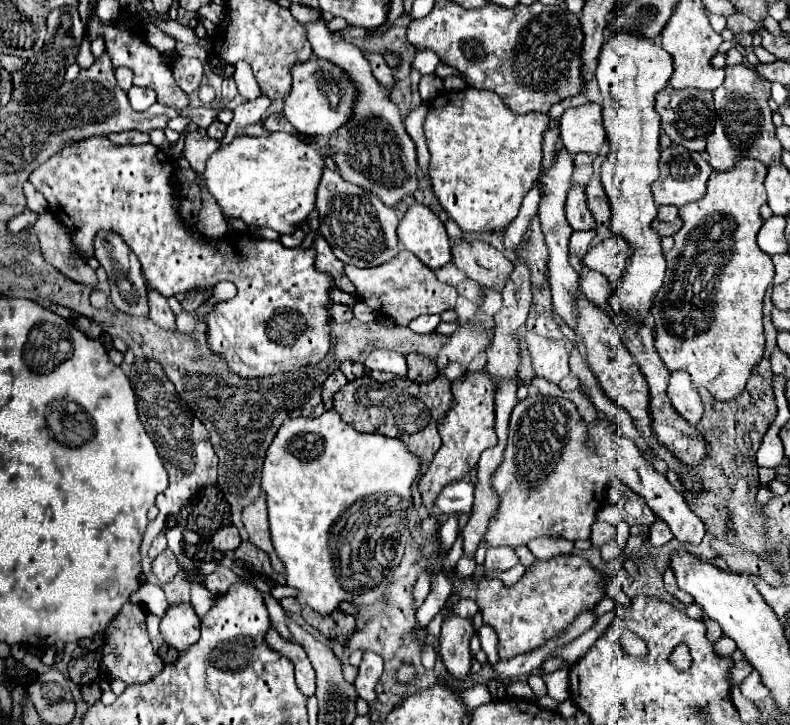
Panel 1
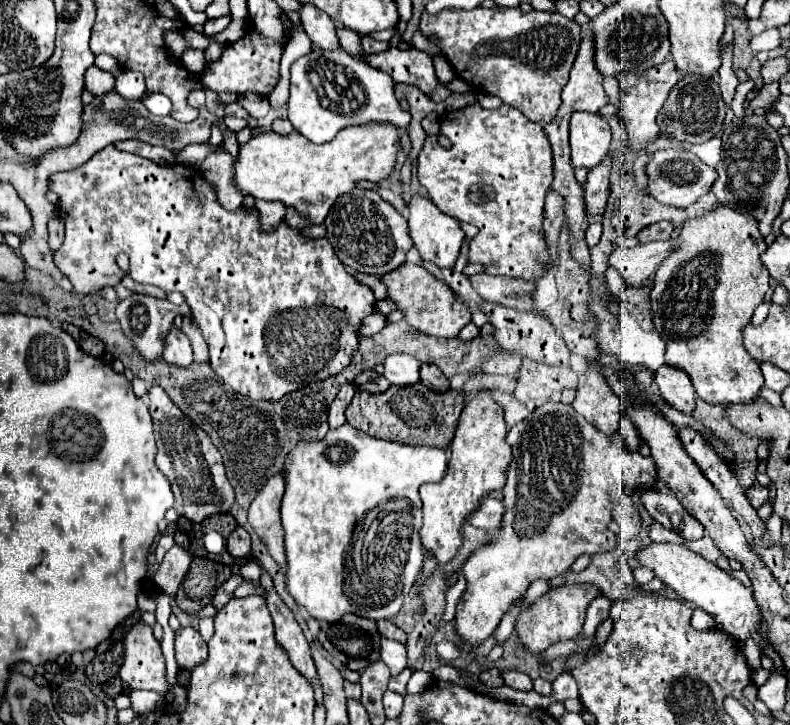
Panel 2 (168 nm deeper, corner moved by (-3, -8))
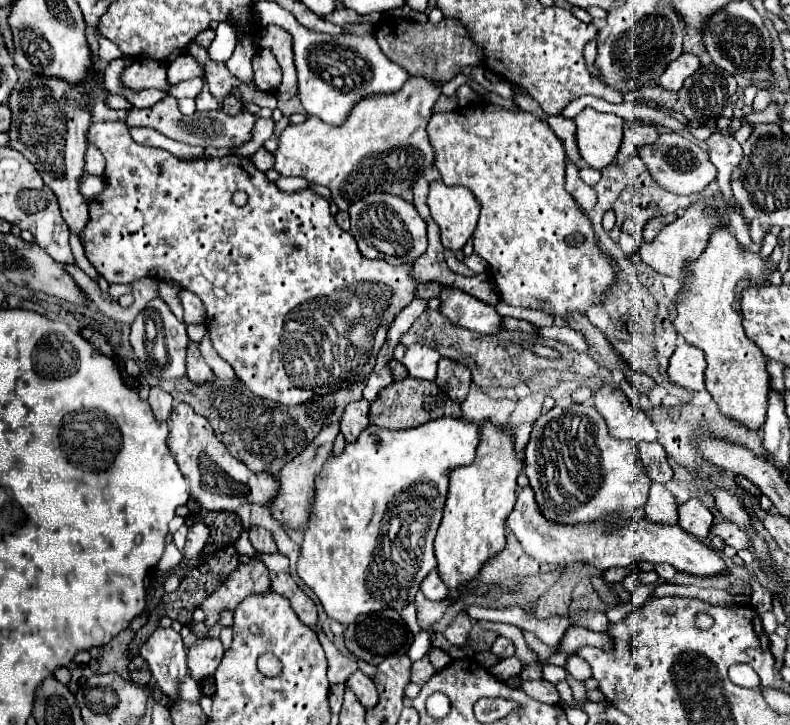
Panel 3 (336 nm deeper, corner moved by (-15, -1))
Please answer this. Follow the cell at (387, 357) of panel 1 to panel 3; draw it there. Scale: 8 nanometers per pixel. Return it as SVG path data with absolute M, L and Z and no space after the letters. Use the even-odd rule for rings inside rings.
M416 343L416 345L408 347L402 363L406 365L410 377L434 381L438 359L440 359L440 353L436 349L432 349L430 345L424 345L424 343Z

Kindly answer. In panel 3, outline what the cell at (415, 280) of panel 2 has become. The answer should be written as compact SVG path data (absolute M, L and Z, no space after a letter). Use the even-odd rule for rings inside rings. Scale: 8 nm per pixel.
M446 287L440 295L440 301L440 311L454 325L486 335L496 335L502 331L502 315L494 309L494 305L480 301L470 293L464 293L456 287Z

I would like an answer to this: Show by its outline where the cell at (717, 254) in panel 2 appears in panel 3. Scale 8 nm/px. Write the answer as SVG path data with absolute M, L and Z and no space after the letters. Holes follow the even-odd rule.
M716 229L708 241L708 247L698 257L696 265L692 265L692 281L684 281L684 287L678 293L678 315L674 319L676 331L690 345L700 347L706 355L708 367L704 385L716 401L718 411L750 431L760 431L764 425L764 401L768 401L770 379L766 373L764 355L746 337L740 323L742 315L734 311L732 303L736 297L734 287L740 279L750 277L752 285L766 285L766 273L770 273L770 267L758 253L738 245L728 229Z

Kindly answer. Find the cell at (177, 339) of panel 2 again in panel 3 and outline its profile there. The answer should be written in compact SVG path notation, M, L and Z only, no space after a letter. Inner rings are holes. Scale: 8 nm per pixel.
M190 343L188 345L188 357L186 357L186 367L188 367L188 379L194 383L194 385L206 385L212 381L214 373L212 369L206 365L206 361L200 357L200 351L198 351L198 345L196 343Z

